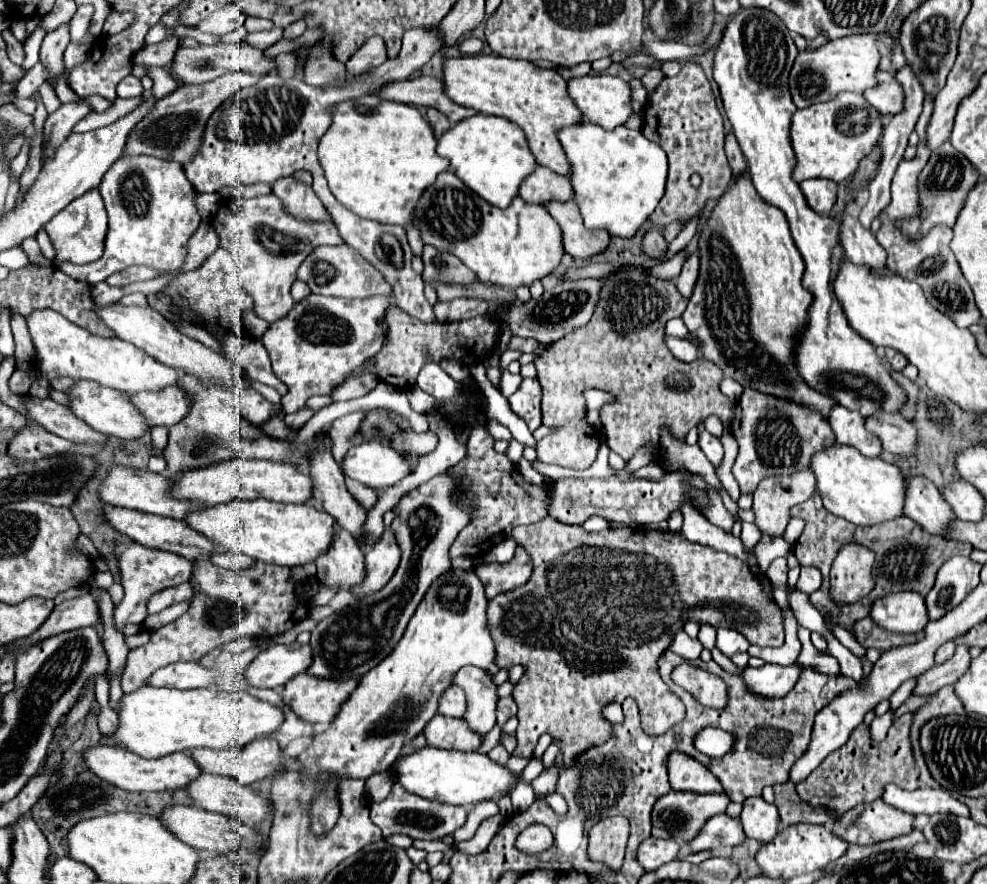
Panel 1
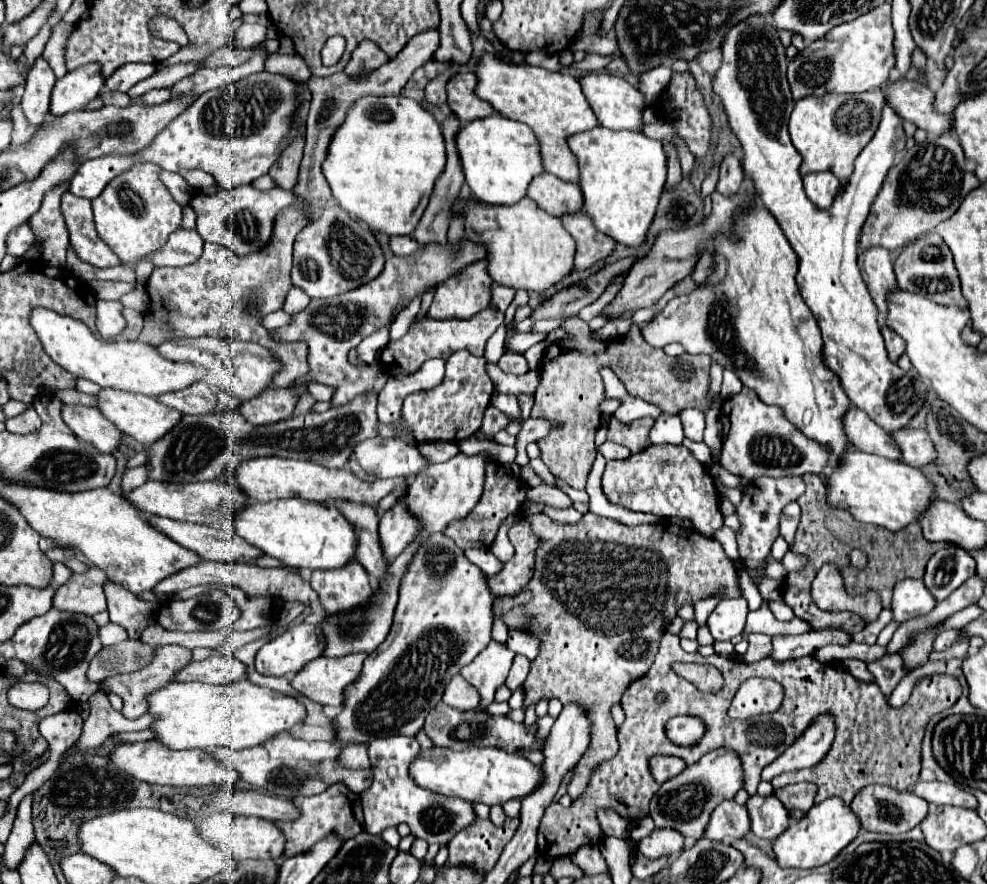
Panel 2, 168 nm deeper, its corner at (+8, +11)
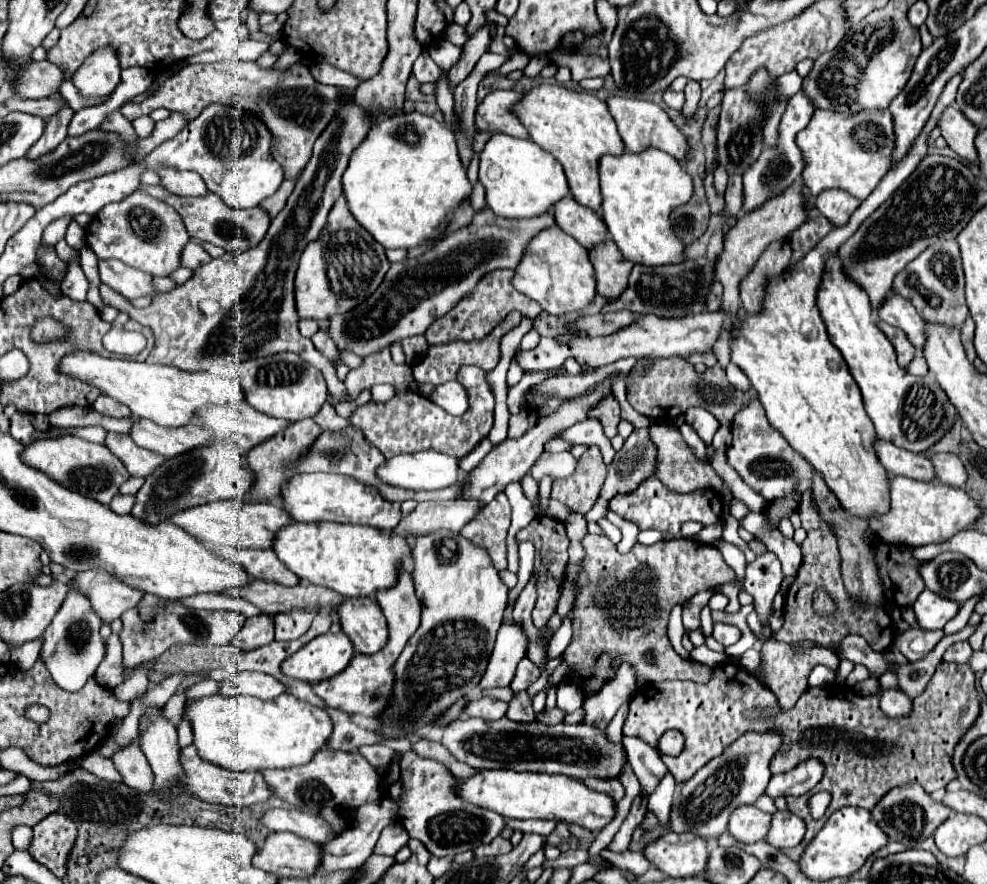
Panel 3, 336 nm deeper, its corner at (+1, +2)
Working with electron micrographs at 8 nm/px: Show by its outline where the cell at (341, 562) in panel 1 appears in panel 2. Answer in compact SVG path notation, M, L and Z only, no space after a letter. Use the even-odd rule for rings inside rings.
M349 562L341 570L317 570L311 574L311 588L319 594L327 614L355 610L371 602L369 574L359 562Z

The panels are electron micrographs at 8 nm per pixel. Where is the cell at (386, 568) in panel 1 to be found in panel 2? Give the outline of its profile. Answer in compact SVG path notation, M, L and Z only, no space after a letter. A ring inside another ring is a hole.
M403 502L387 510L379 520L379 536L387 558L395 560L419 536L419 530L423 530L423 524L419 524L419 518Z

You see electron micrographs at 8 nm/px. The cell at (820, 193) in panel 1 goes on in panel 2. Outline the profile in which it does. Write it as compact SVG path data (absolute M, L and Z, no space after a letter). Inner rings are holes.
M815 172L815 174L807 174L803 178L805 182L805 192L809 196L809 200L819 206L819 208L831 208L841 182L831 174L831 172Z

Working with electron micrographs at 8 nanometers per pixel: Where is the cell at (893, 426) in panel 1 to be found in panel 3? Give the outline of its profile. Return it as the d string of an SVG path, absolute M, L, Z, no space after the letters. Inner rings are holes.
M936 453L932 455L932 465L936 471L936 481L952 487L964 487L966 473L962 467L962 461L954 453Z

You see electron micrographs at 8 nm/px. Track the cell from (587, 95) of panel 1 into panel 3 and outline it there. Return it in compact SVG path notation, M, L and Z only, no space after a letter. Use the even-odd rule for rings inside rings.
M620 95L608 97L606 103L610 109L610 115L614 117L614 121L618 125L618 133L626 145L626 151L638 153L638 151L644 151L646 147L656 147L660 151L670 153L680 163L686 161L686 155L688 155L686 137L678 131L678 127L668 117L668 113L664 109L660 109L656 103L644 101L644 99L628 99L628 97L620 97Z

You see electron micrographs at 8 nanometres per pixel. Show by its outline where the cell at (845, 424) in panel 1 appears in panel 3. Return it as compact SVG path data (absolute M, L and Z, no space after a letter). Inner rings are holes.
M876 437L874 451L876 451L882 467L892 475L904 475L904 477L910 477L916 481L932 481L934 479L932 461L924 455L900 449L894 443L888 443L880 437Z

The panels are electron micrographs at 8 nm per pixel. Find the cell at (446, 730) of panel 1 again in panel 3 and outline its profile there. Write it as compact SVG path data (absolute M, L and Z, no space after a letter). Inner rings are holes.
M506 717L498 721L484 719L454 719L444 727L442 745L462 763L468 763L474 769L514 769L514 771L544 771L544 773L562 773L568 777L596 777L596 779L614 779L620 775L624 763L624 751L620 743L608 743L606 733L594 731L594 727L578 725L540 725L532 723L516 723Z

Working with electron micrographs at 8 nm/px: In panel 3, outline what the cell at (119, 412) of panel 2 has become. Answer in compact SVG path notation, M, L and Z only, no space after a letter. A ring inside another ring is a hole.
M136 419L130 431L130 437L140 447L160 453L166 459L180 455L188 449L202 447L214 439L210 431L206 431L196 423L182 425L182 427L162 427L150 419Z

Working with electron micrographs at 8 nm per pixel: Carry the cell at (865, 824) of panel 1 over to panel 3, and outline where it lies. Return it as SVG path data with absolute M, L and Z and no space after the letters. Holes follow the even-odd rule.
M904 783L896 789L890 789L870 811L872 819L882 827L882 831L888 835L890 841L900 841L906 847L918 847L924 839L928 839L934 829L950 815L952 811L942 805L932 801L926 791L918 783Z

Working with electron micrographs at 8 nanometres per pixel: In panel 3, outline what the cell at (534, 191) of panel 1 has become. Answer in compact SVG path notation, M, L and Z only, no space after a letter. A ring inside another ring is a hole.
M566 195L552 207L552 215L556 219L556 225L572 235L582 247L592 247L606 239L606 225L602 223L602 217L584 205L578 205L576 199Z

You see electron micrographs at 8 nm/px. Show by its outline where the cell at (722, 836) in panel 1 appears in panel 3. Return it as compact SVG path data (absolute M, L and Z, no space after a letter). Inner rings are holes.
M754 805L738 807L730 815L728 833L740 843L758 843L766 839L768 829L770 829L770 815L756 809Z

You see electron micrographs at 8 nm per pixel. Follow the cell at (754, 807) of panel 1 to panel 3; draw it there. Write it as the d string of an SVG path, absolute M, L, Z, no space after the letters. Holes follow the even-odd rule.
M776 811L772 815L772 825L766 839L770 845L784 849L784 847L800 845L804 833L806 833L806 827L800 817L796 817L790 811Z

